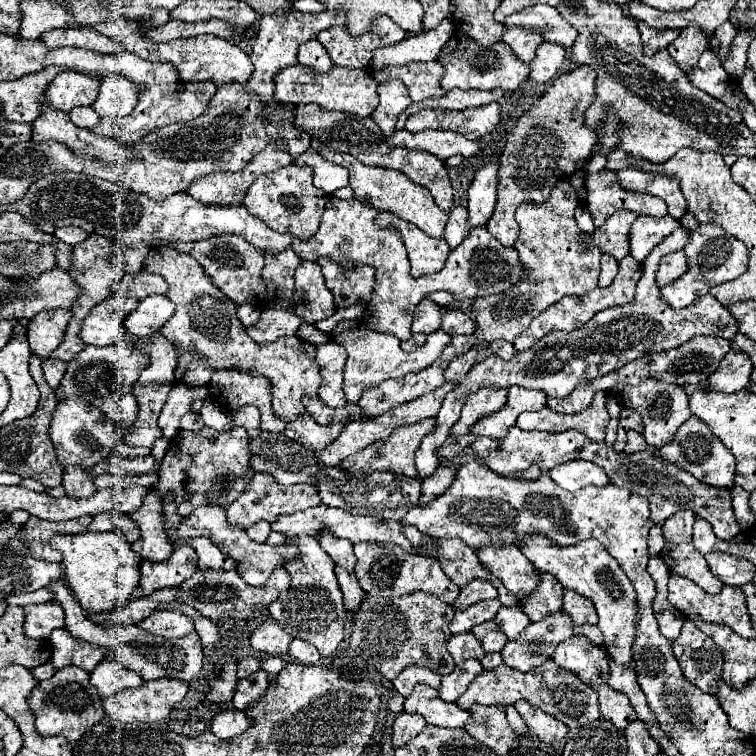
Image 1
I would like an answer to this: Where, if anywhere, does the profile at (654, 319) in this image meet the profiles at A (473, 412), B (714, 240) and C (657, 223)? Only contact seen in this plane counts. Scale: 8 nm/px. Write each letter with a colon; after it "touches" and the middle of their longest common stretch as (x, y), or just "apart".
A: touches (468, 396)
B: touches (682, 306)
C: touches (660, 242)

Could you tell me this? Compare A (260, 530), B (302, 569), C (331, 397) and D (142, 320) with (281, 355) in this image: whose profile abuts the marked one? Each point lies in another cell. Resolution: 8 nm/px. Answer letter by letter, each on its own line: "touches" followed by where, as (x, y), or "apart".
A: apart
B: apart
C: touches (319, 371)
D: touches (173, 311)

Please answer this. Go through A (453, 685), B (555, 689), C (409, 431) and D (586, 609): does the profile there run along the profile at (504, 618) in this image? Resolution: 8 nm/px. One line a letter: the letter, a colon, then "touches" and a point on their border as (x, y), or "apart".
A: apart
B: apart
C: apart
D: apart

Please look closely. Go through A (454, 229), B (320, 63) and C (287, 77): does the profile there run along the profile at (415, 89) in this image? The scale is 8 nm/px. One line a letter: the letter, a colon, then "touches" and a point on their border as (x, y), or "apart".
A: apart
B: apart
C: touches (375, 79)

